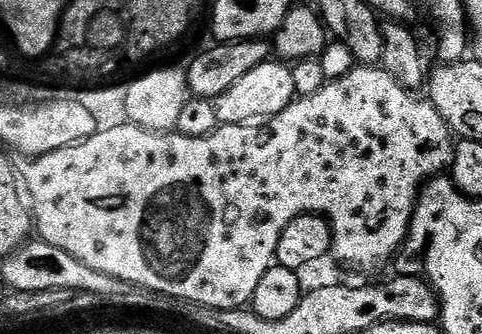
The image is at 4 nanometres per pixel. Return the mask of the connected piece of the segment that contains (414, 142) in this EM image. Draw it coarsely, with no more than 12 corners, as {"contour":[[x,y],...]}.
{"contour":[[379,65],[264,129],[122,123],[24,160],[38,236],[204,309],[281,231],[396,260],[450,170]]}

